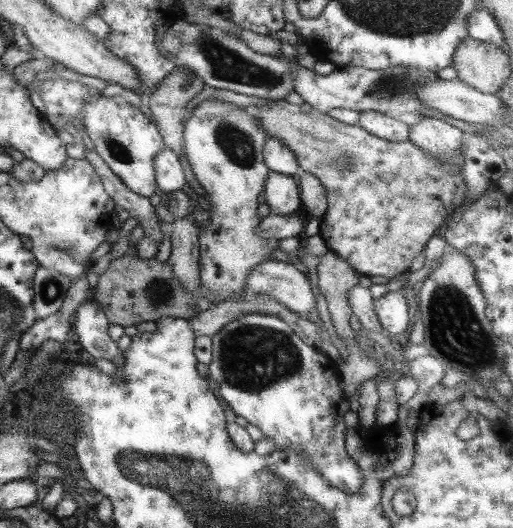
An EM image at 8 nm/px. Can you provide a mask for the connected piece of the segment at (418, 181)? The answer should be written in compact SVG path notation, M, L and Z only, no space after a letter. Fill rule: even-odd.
M284 101L257 106L253 117L267 138L281 139L295 155L299 171L317 177L324 187L327 209L320 218L317 234L329 252L344 259L360 275L391 279L408 271L411 259L425 249L427 240L437 234L443 221L465 201L465 183L459 165L457 170L443 172L429 153L415 147L409 139L395 143L385 141L359 125L345 125L313 108L303 112Z

